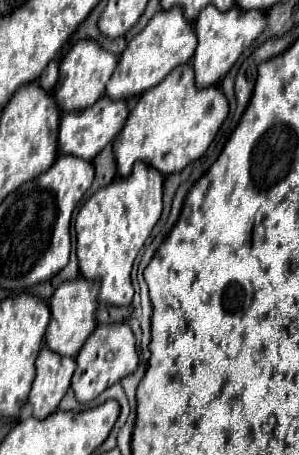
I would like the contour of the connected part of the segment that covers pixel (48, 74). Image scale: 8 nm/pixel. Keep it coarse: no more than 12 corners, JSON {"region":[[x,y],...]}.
{"region":[[59,62],[43,70],[39,84],[51,92],[59,78]]}

